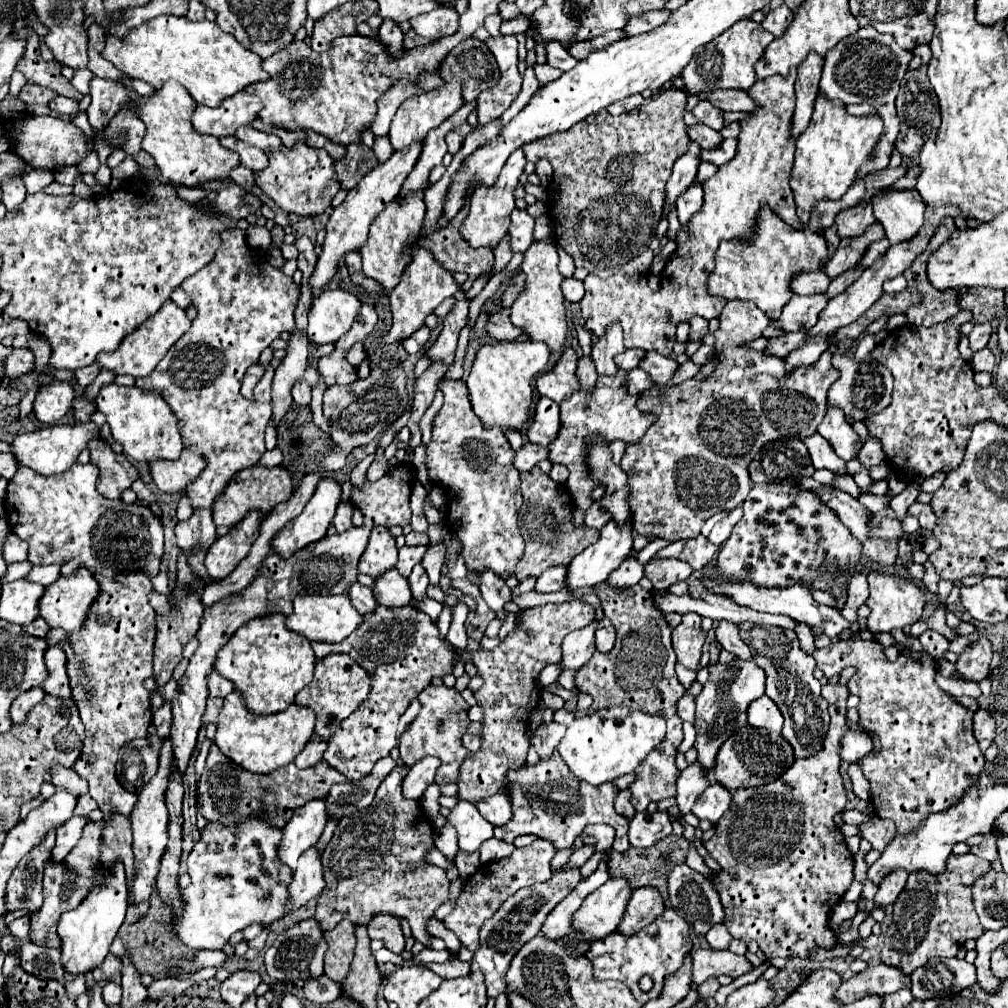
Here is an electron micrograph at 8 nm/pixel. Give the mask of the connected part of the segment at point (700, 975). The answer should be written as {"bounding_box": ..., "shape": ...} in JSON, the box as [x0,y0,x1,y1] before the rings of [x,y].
{"bounding_box":[692,949,754,985],"shape":[[[698,949],[692,951],[692,959],[694,959],[694,973],[692,973],[694,985],[702,985],[710,975],[740,977],[754,969],[754,965],[744,955],[736,955],[728,949],[726,951]]]}

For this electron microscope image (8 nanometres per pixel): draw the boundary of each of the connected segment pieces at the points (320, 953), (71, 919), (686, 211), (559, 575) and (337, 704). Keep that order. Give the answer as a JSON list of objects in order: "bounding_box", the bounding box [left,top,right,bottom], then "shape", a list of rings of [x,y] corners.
[{"bounding_box":[309,938,328,978],"shape":[[[324,938],[320,939],[318,947],[314,949],[314,955],[312,961],[309,964],[309,978],[318,978],[324,974],[324,955],[328,944]]]},{"bounding_box":[58,863,128,975],"shape":[[[116,863],[112,869],[102,867],[98,875],[106,877],[96,883],[96,889],[90,891],[80,907],[64,913],[58,923],[58,935],[62,939],[62,967],[70,975],[86,975],[106,959],[128,909],[128,885],[122,863]]]},{"bounding_box":[676,181,704,225],"shape":[[[694,181],[680,197],[676,203],[678,209],[678,219],[682,225],[688,223],[688,219],[702,207],[702,195],[704,195],[704,183]]]},{"bounding_box":[536,567,566,593],"shape":[[[550,567],[538,577],[536,591],[538,593],[560,591],[564,587],[564,583],[566,583],[566,567]]]},{"bounding_box":[296,653,370,739],"shape":[[[330,653],[316,663],[314,679],[296,695],[296,703],[308,705],[316,711],[316,733],[322,739],[328,739],[330,735],[334,735],[340,723],[368,697],[368,693],[370,693],[370,673],[358,663],[354,663],[350,655]]]}]

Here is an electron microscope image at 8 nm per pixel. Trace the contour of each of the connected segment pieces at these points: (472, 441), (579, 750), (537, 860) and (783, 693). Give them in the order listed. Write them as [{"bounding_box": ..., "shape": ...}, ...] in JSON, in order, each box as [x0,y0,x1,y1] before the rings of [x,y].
[{"bounding_box":[428,381,524,579],"shape":[[[440,381],[440,389],[444,391],[444,405],[434,419],[432,425],[432,441],[428,443],[428,475],[430,481],[438,487],[446,489],[448,505],[446,505],[446,523],[456,533],[462,545],[462,557],[466,561],[472,577],[478,577],[480,571],[494,571],[502,579],[514,575],[518,559],[522,559],[524,539],[518,529],[518,511],[522,505],[520,493],[520,473],[514,467],[516,451],[510,447],[502,429],[484,429],[482,421],[474,415],[470,407],[470,399],[466,395],[466,385],[462,381]]]},{"bounding_box":[556,707,666,785],"shape":[[[610,707],[594,715],[576,717],[568,727],[562,743],[556,747],[570,771],[590,785],[602,785],[620,775],[632,773],[640,761],[664,739],[666,721],[628,707]]]},{"bounding_box":[444,839,556,953],"shape":[[[536,839],[532,845],[522,847],[522,849],[514,849],[512,855],[508,855],[500,861],[482,865],[472,877],[466,879],[466,885],[464,885],[458,901],[456,901],[456,907],[444,919],[444,925],[458,935],[458,939],[462,941],[462,945],[468,951],[474,953],[478,949],[478,943],[480,943],[482,923],[486,919],[490,919],[490,915],[494,915],[494,911],[498,911],[498,907],[510,895],[514,895],[522,887],[528,887],[528,885],[534,885],[538,881],[550,879],[550,875],[552,875],[550,859],[554,857],[554,853],[556,853],[556,847],[552,843],[546,843],[546,839]]]},{"bounding_box":[756,629,830,759],"shape":[[[782,629],[782,643],[774,643],[776,635],[772,633],[770,643],[770,659],[756,659],[756,665],[766,671],[766,695],[780,707],[784,715],[784,729],[782,735],[788,739],[788,743],[794,747],[796,759],[806,759],[814,755],[814,751],[822,749],[822,739],[826,737],[830,715],[828,715],[828,703],[820,695],[820,681],[814,677],[816,659],[808,657],[800,645],[794,631]]]}]

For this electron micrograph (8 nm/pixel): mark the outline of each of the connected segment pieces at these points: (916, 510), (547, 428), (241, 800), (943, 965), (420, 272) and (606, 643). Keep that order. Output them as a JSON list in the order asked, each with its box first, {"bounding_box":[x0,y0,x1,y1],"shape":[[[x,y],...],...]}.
[{"bounding_box":[908,503,938,529],"shape":[[[912,503],[910,509],[908,509],[912,515],[918,517],[920,521],[920,527],[924,529],[934,529],[938,525],[938,517],[934,515],[932,507],[930,505],[922,505],[922,503]]]},{"bounding_box":[528,397,560,447],"shape":[[[540,397],[540,401],[536,403],[534,423],[528,429],[528,439],[532,443],[548,447],[558,437],[558,431],[560,431],[558,403],[554,403],[552,399]]]},{"bounding_box":[198,743,348,827],"shape":[[[212,743],[206,759],[206,769],[198,783],[200,809],[206,821],[224,821],[226,825],[244,821],[246,817],[260,811],[268,811],[272,815],[272,823],[284,827],[296,807],[302,807],[310,799],[324,797],[334,783],[342,781],[348,779],[326,761],[320,761],[318,765],[308,769],[298,769],[294,763],[290,763],[286,767],[280,767],[278,771],[272,771],[270,775],[254,775],[250,771],[242,771],[242,767],[238,767],[232,759],[226,759],[226,755],[222,755]]]},{"bounding_box":[912,959,976,999],"shape":[[[932,959],[912,973],[912,995],[934,999],[960,993],[976,983],[976,967],[966,959]]]},{"bounding_box":[382,247,458,345],"shape":[[[414,247],[412,261],[406,267],[398,287],[390,291],[390,311],[392,311],[392,329],[382,339],[382,345],[390,345],[396,341],[408,339],[414,331],[418,331],[424,325],[424,319],[434,313],[434,309],[446,299],[452,297],[458,291],[458,285],[450,271],[446,271],[442,265],[434,261],[430,251],[422,247]]]},{"bounding_box":[596,625,616,653],"shape":[[[612,625],[600,627],[596,631],[596,649],[602,653],[608,653],[614,647],[614,639],[616,639],[616,631]]]}]

